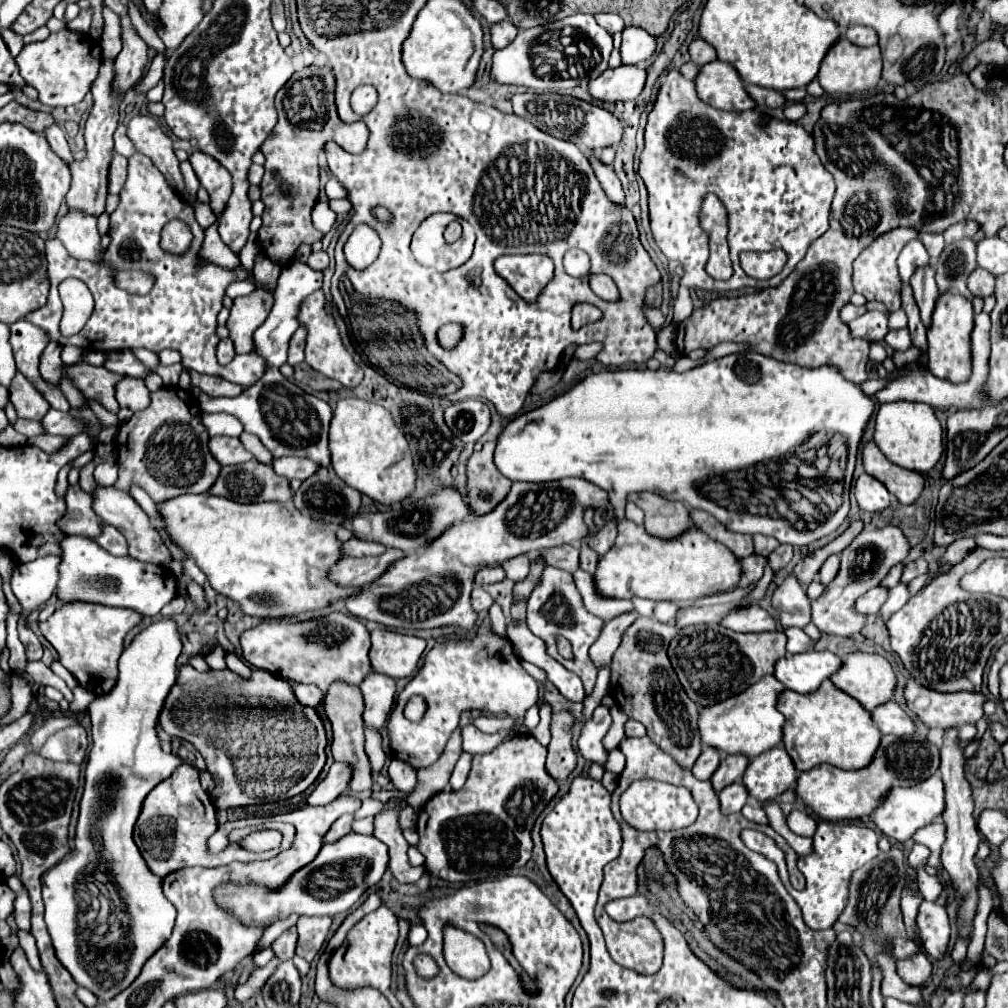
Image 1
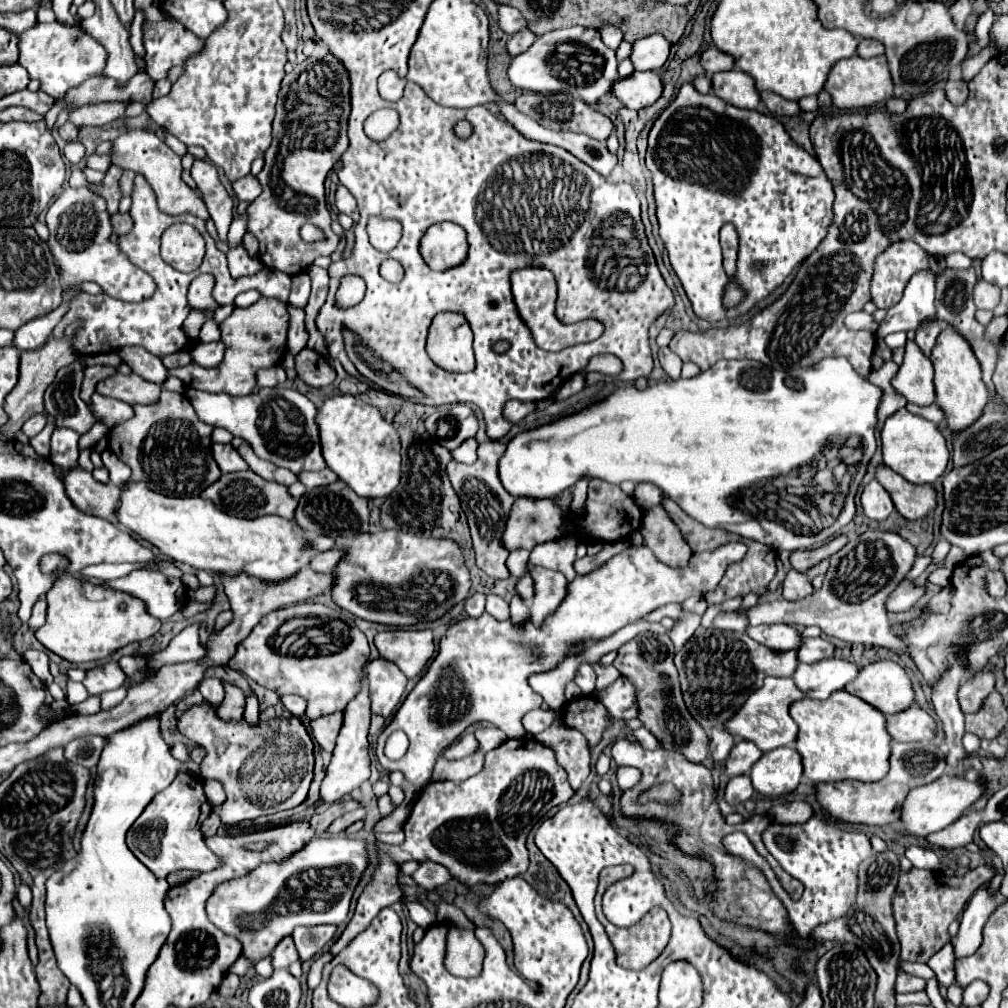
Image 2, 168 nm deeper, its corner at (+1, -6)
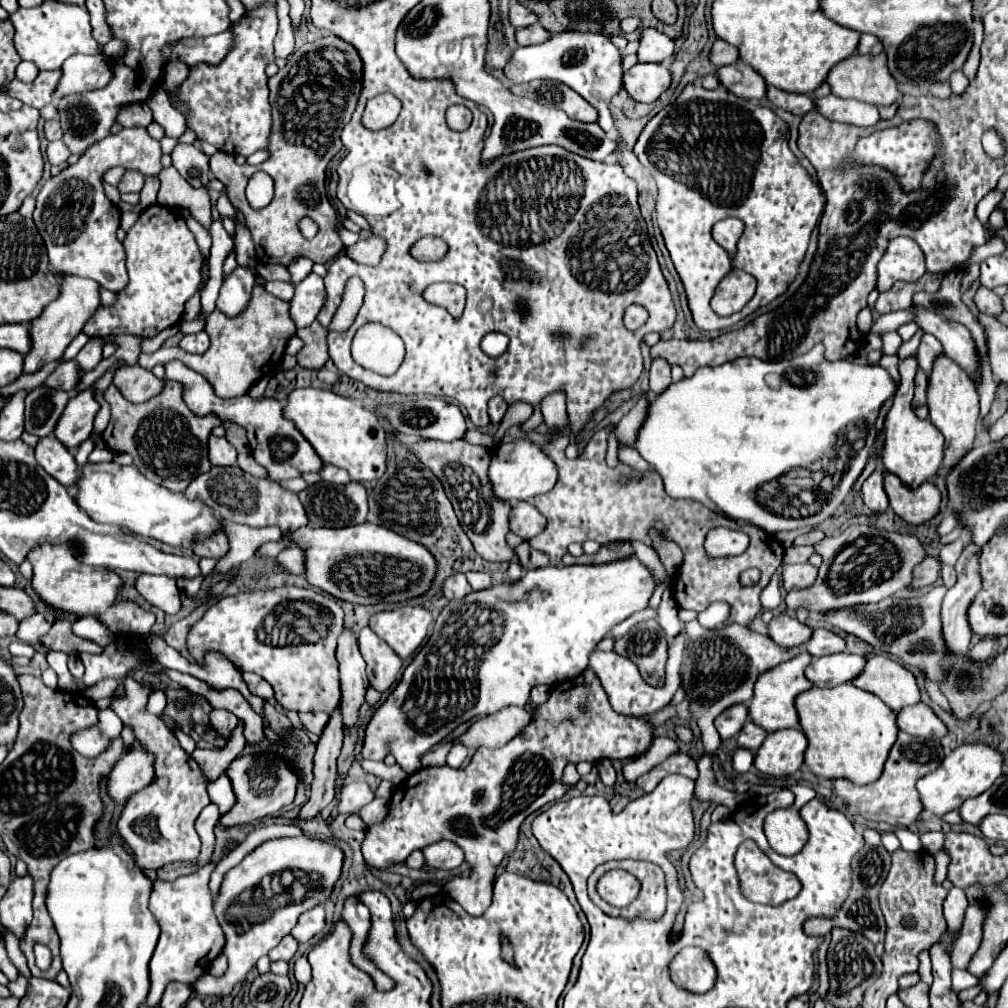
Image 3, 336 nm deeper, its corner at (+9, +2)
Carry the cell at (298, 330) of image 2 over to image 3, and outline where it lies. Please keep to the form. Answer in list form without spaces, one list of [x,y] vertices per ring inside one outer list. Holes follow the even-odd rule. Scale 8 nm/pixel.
[[[266,281],[266,283],[264,283],[264,287],[266,287],[266,291],[268,291],[268,293],[272,293],[272,295],[276,295],[276,297],[284,299],[284,301],[292,301],[292,297],[294,297],[294,285],[292,285],[292,283]]]

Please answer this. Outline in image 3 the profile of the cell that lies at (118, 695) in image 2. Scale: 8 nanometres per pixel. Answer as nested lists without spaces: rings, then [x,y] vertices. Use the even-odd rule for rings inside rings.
[[[124,679],[124,695],[116,697],[110,705],[112,711],[118,713],[118,717],[124,723],[130,723],[134,727],[136,739],[156,755],[156,777],[152,785],[138,791],[128,803],[124,805],[120,819],[116,821],[120,837],[126,841],[126,845],[132,849],[138,867],[142,869],[160,869],[166,863],[172,861],[190,861],[196,859],[200,853],[200,837],[194,829],[194,821],[202,807],[210,803],[206,785],[208,779],[200,771],[198,763],[184,753],[180,747],[176,735],[164,725],[160,717],[154,717],[146,713],[146,701],[148,701],[150,689],[134,679]]]

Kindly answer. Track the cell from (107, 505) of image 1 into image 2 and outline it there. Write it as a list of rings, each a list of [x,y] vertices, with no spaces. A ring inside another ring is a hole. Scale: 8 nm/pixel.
[[[82,467],[64,471],[62,483],[64,483],[66,495],[72,499],[72,503],[80,511],[98,515],[98,517],[118,525],[114,509],[120,499],[120,489],[116,485],[104,485],[104,483],[96,481],[92,477],[92,473],[84,471]]]

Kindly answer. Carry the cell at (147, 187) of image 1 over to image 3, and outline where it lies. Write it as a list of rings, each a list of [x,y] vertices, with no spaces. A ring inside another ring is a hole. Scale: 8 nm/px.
[[[150,205],[148,209],[144,209],[138,221],[126,233],[124,249],[128,255],[126,267],[128,267],[130,283],[126,285],[126,289],[122,289],[116,295],[116,301],[112,305],[100,305],[96,313],[88,319],[88,323],[82,329],[88,337],[106,337],[106,335],[120,335],[120,333],[136,335],[136,337],[154,337],[162,329],[172,327],[178,323],[178,319],[182,319],[184,303],[196,293],[202,281],[202,275],[200,275],[202,261],[204,261],[202,251],[196,243],[194,233],[188,229],[184,217],[174,209],[168,209],[162,205]]]

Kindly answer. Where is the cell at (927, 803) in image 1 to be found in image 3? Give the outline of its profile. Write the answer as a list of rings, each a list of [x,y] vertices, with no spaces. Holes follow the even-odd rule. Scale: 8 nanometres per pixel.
[[[968,743],[968,745],[960,745],[950,755],[946,755],[936,771],[918,779],[916,789],[920,793],[922,809],[936,817],[942,817],[944,813],[958,809],[966,799],[984,793],[1000,775],[1002,775],[1000,751],[982,743]]]

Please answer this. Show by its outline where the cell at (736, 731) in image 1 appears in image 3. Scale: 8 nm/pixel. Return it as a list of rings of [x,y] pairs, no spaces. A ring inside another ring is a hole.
[[[800,653],[798,657],[794,657],[786,663],[780,663],[778,667],[762,673],[754,685],[754,697],[748,705],[748,719],[768,733],[778,731],[778,729],[798,727],[800,723],[798,723],[798,713],[794,709],[794,699],[798,693],[808,691],[812,687],[812,683],[804,675],[804,669],[808,667],[810,661],[812,661],[812,657],[808,653]]]

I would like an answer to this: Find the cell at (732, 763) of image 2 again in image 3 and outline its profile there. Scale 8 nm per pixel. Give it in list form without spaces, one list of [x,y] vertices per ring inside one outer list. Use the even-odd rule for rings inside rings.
[[[746,721],[744,723],[744,727],[742,727],[742,731],[738,733],[738,739],[736,739],[736,743],[738,743],[738,747],[742,747],[742,749],[748,749],[748,751],[758,751],[758,747],[762,745],[762,741],[766,739],[766,731],[762,731],[762,727],[758,727],[758,725],[754,725],[754,723],[750,723],[750,721]]]

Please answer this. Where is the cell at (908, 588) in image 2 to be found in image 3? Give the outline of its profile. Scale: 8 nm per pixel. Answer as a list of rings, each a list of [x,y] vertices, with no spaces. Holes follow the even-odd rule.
[[[926,557],[922,563],[918,563],[918,567],[914,567],[914,583],[910,583],[910,587],[906,589],[924,589],[928,585],[932,585],[938,579],[938,571],[940,571],[940,561]]]

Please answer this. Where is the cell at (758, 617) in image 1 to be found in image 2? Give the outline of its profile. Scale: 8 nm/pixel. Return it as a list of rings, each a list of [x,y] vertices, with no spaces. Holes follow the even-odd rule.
[[[758,625],[758,627],[748,627],[746,631],[752,639],[756,639],[758,643],[774,649],[774,651],[790,651],[790,649],[798,649],[802,639],[800,633],[796,631],[796,627],[792,625]]]

